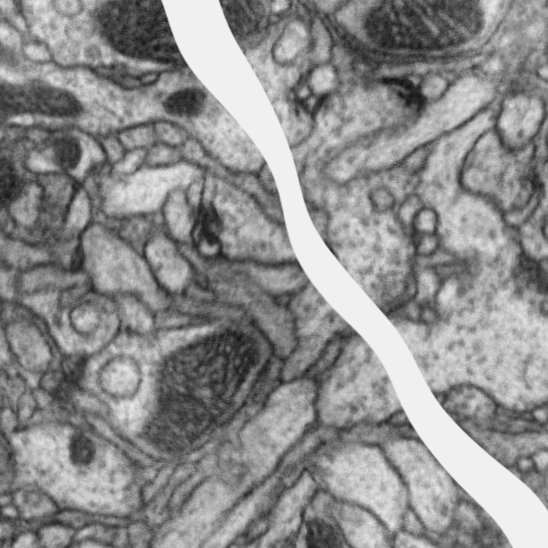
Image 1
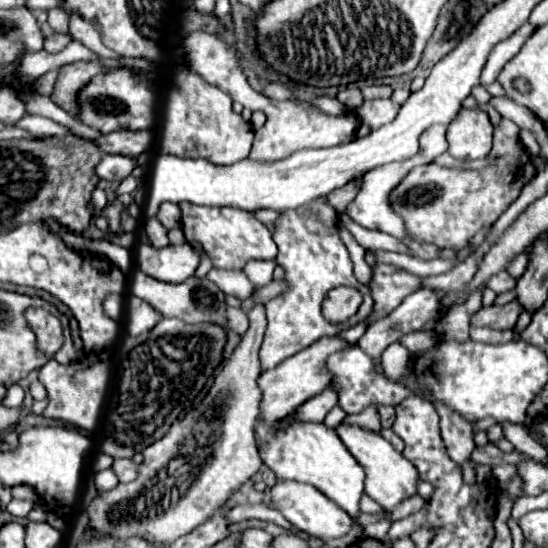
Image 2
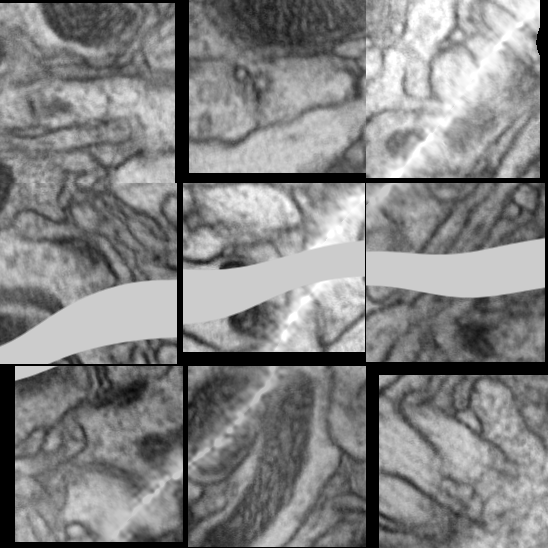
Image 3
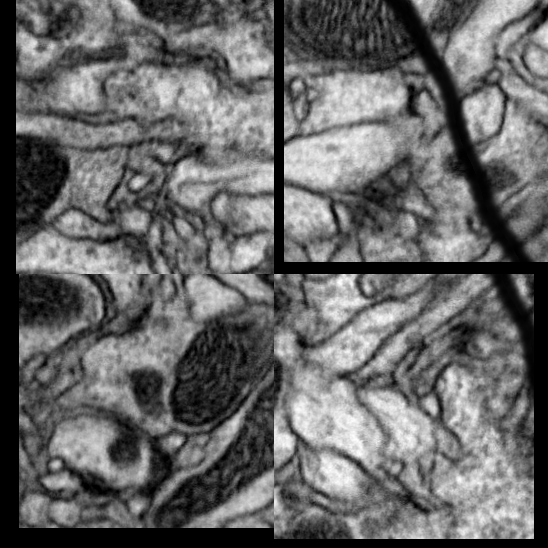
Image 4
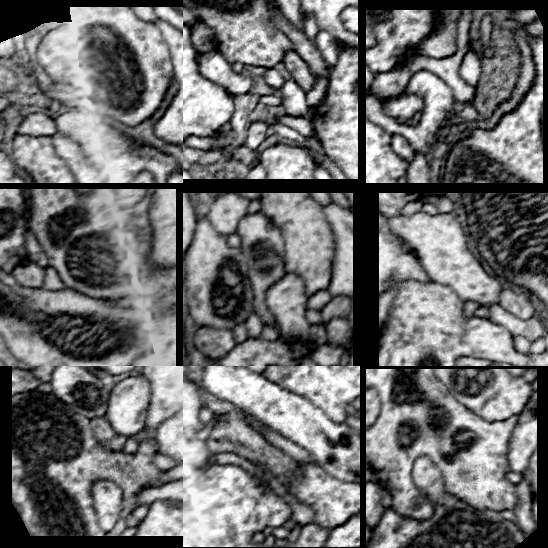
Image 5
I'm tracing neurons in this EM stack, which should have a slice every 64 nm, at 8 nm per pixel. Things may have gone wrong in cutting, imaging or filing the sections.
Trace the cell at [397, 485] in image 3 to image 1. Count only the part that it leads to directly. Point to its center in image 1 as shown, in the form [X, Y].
[364, 534]

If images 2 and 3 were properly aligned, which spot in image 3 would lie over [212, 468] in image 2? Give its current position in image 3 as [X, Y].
[301, 470]

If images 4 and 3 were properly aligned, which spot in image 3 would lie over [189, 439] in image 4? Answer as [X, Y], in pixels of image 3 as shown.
[206, 489]

